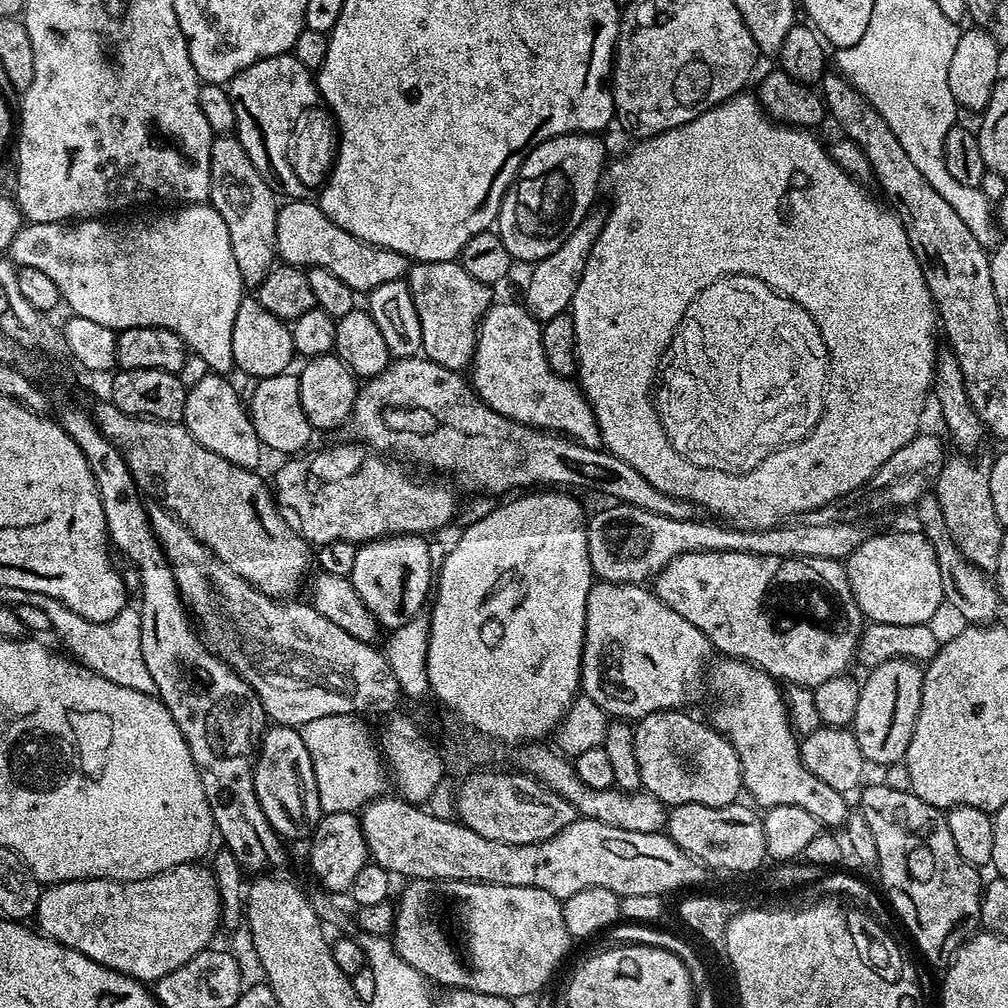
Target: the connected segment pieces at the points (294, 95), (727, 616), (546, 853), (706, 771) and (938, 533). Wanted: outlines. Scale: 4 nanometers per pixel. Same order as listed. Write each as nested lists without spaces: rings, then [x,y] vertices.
[[[294,54],[262,58],[228,81],[228,97],[234,106],[236,127],[234,135],[242,150],[254,162],[254,170],[262,174],[273,193],[288,200],[303,200],[306,189],[292,169],[290,145],[293,140],[291,125],[306,106],[314,106],[312,99],[318,91],[318,80],[313,69],[302,66]]]
[[[687,552],[670,561],[659,576],[655,577],[654,594],[663,604],[670,606],[670,610],[699,628],[713,649],[718,648],[726,652],[724,654],[727,657],[745,660],[755,668],[761,668],[777,682],[801,684],[814,690],[822,682],[835,676],[843,676],[849,671],[848,667],[854,664],[856,644],[848,638],[830,638],[814,628],[808,628],[806,632],[806,626],[798,626],[780,634],[762,616],[762,612],[768,612],[772,602],[782,592],[788,592],[794,586],[814,586],[818,583],[818,576],[808,568],[811,567],[807,563],[798,560],[745,552]]]
[[[406,799],[371,801],[359,813],[360,825],[368,843],[368,855],[375,864],[393,877],[406,876],[409,881],[433,880],[478,880],[482,884],[505,884],[506,886],[530,886],[546,890],[563,902],[569,900],[578,890],[600,886],[621,898],[634,894],[650,894],[663,897],[664,892],[676,892],[691,884],[700,884],[706,875],[703,864],[686,855],[664,832],[638,834],[634,830],[622,830],[618,826],[606,826],[597,820],[577,818],[560,833],[546,841],[530,845],[512,845],[504,841],[484,838],[466,825],[453,819],[440,819],[423,807],[410,804]]]
[[[669,710],[666,712],[651,712],[649,716],[641,716],[634,724],[634,754],[638,758],[638,770],[640,771],[640,783],[643,791],[650,793],[651,796],[657,796],[666,806],[675,806],[678,804],[701,804],[717,808],[733,803],[737,799],[736,795],[742,792],[742,777],[740,774],[740,759],[736,757],[736,752],[715,729],[709,728],[707,723],[695,720],[692,716],[687,716],[684,710]]]
[[[924,500],[924,524],[919,531],[932,543],[932,548],[936,551],[936,560],[940,563],[940,573],[944,579],[945,601],[956,606],[965,615],[966,620],[973,625],[983,626],[995,621],[996,615],[1002,611],[995,583],[983,571],[966,561],[948,533],[941,506],[932,504],[932,500]]]

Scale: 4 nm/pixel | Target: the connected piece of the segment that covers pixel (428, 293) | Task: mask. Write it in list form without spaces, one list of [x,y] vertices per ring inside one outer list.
[[[451,260],[413,263],[406,283],[414,298],[414,310],[418,310],[423,355],[444,368],[467,369],[476,352],[480,318],[494,300],[488,293],[491,292],[489,285],[470,278],[460,263]]]

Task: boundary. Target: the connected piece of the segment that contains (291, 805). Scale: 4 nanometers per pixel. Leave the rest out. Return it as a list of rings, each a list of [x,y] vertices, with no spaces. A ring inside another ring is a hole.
[[[272,726],[265,731],[254,760],[254,790],[270,826],[285,841],[300,840],[303,836],[305,839],[320,820],[322,811],[314,766],[306,743],[295,727]]]

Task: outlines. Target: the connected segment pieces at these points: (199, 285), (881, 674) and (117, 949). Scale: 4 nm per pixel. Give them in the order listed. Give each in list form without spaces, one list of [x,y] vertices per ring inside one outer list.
[[[201,202],[199,204],[189,204],[175,209],[169,216],[160,216],[153,222],[152,228],[144,232],[141,240],[124,240],[124,236],[112,224],[103,224],[105,221],[100,218],[80,218],[75,222],[61,222],[58,224],[30,224],[25,223],[20,231],[12,240],[10,257],[13,263],[20,268],[33,268],[42,270],[42,274],[50,277],[50,282],[58,286],[61,301],[72,307],[71,311],[82,318],[90,318],[90,322],[98,322],[102,326],[119,330],[122,328],[165,328],[174,334],[178,334],[184,339],[185,349],[189,353],[197,352],[200,360],[205,364],[205,369],[211,370],[216,374],[228,374],[233,371],[234,365],[231,354],[231,332],[234,330],[235,316],[238,314],[239,306],[245,299],[246,289],[240,271],[238,262],[234,262],[234,250],[230,246],[230,230],[226,230],[226,222],[218,210],[214,210],[211,203]]]
[[[887,660],[871,669],[867,675],[860,684],[858,710],[851,727],[869,765],[899,765],[907,757],[920,709],[920,695],[924,685],[921,665],[910,660]]]
[[[200,862],[179,864],[170,870],[162,870],[158,874],[147,876],[141,880],[62,880],[58,884],[49,884],[40,893],[40,901],[36,907],[34,917],[35,927],[43,935],[49,936],[51,940],[57,940],[59,944],[65,944],[67,948],[73,948],[82,954],[86,954],[86,958],[90,958],[102,966],[121,972],[124,976],[133,976],[135,980],[141,982],[155,982],[166,974],[178,970],[178,966],[188,962],[194,954],[205,951],[211,945],[208,943],[211,942],[212,935],[216,932],[216,924],[218,928],[218,921],[220,920],[220,891],[216,885],[216,878],[212,875],[211,867],[204,865],[203,868],[202,865],[203,863]]]

